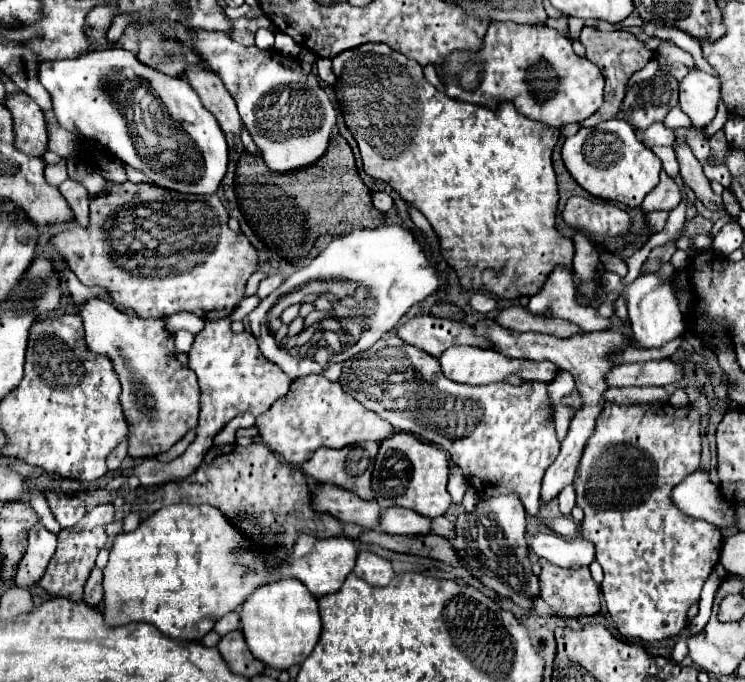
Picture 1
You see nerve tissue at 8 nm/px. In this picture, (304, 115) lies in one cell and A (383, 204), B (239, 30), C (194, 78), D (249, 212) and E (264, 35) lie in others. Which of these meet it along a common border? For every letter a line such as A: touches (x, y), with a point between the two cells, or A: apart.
A: apart
B: touches (240, 43)
C: touches (227, 91)
D: touches (296, 169)
E: touches (263, 49)

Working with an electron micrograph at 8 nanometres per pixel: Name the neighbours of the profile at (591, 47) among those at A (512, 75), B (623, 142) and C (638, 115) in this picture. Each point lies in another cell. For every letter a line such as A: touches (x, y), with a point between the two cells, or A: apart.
A: touches (602, 91)
B: touches (599, 122)
C: touches (621, 102)

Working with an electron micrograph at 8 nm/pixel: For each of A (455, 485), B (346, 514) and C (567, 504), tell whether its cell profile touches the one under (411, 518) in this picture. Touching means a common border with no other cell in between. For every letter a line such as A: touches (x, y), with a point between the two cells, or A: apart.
A: apart
B: touches (378, 519)
C: apart

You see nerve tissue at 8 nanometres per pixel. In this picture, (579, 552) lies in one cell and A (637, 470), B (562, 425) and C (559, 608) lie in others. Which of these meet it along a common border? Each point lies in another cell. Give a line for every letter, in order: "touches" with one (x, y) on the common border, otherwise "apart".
A: touches (593, 545)
B: apart
C: touches (562, 567)

